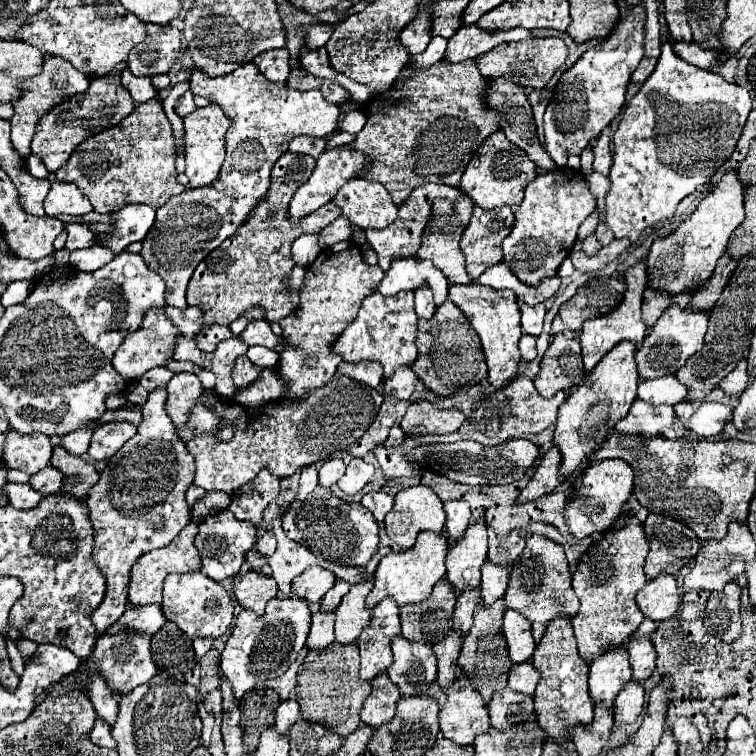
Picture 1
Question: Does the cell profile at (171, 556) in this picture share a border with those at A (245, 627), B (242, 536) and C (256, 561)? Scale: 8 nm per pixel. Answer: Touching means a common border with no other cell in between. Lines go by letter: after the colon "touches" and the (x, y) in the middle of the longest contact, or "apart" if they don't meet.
A: apart
B: touches (196, 547)
C: apart

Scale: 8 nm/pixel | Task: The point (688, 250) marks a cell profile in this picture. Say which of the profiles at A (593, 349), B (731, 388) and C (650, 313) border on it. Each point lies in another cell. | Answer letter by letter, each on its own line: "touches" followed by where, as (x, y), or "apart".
A: touches (646, 271)
B: apart
C: touches (667, 292)

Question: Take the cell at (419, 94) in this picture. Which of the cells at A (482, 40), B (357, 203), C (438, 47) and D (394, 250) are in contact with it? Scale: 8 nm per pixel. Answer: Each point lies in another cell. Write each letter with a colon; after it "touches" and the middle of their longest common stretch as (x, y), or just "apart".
A: touches (457, 61)
B: touches (382, 185)
C: touches (425, 67)
D: touches (423, 185)

